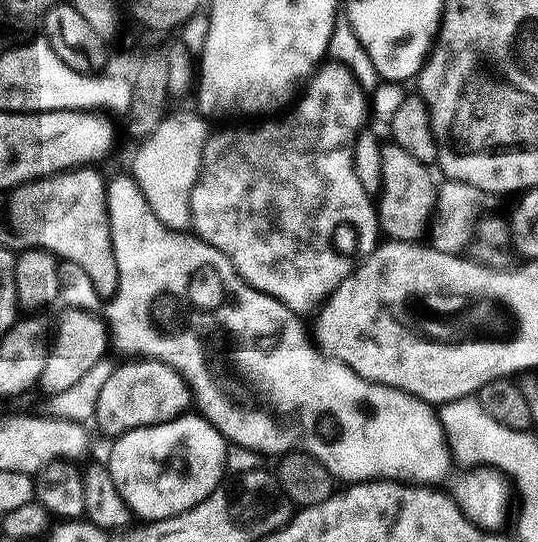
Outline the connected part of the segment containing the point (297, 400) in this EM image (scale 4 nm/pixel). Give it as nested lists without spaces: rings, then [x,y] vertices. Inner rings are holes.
[[[132,176],[125,178],[109,178],[106,190],[106,208],[109,210],[109,227],[111,228],[111,240],[115,260],[119,268],[119,284],[117,295],[108,299],[109,306],[103,313],[107,323],[108,333],[111,335],[111,346],[122,350],[125,356],[136,356],[141,360],[152,360],[167,364],[179,377],[185,381],[186,387],[191,391],[192,401],[199,411],[200,417],[206,418],[221,435],[234,446],[242,446],[244,450],[252,450],[258,455],[277,454],[284,456],[290,452],[309,454],[330,471],[334,478],[345,484],[358,482],[371,482],[374,480],[392,480],[406,484],[441,484],[441,481],[449,474],[454,459],[451,457],[451,449],[445,440],[445,429],[441,426],[438,411],[422,398],[416,398],[414,394],[408,394],[402,390],[396,390],[390,386],[384,386],[378,382],[368,382],[363,376],[359,376],[347,364],[329,357],[315,345],[314,339],[305,335],[305,326],[300,317],[288,310],[279,300],[259,292],[255,287],[249,286],[238,276],[237,270],[214,246],[209,246],[203,239],[189,232],[169,230],[151,212],[143,192],[137,187],[137,181]],[[157,318],[177,318],[177,334],[173,330],[165,331],[157,327]]]

